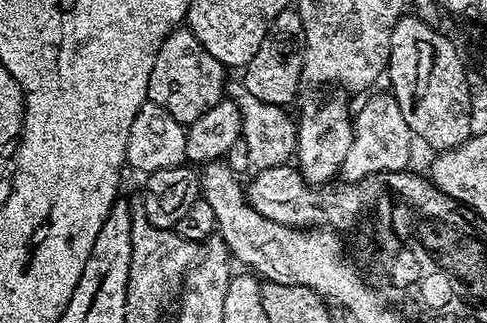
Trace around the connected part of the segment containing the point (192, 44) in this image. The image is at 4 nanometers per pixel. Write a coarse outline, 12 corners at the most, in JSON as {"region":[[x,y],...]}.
{"region":[[188,27],[151,66],[149,100],[188,126],[223,99],[225,65]]}

